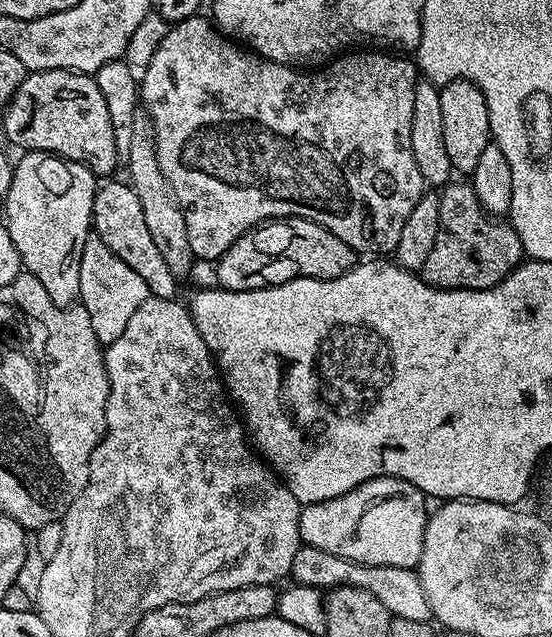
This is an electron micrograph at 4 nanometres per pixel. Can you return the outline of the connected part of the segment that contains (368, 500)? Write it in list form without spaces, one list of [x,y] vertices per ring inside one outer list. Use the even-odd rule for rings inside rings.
[[[401,478],[366,480],[342,496],[307,503],[300,512],[300,540],[305,546],[334,552],[346,560],[411,570],[419,567],[422,556],[430,513],[424,502],[424,493]]]

